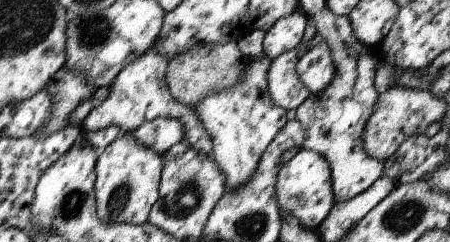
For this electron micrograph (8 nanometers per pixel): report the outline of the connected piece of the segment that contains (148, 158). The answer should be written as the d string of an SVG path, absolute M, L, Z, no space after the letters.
M121 132L98 155L95 170L96 210L104 224L131 224L140 226L148 221L153 204L159 199L159 186L163 169L162 155L134 141Z

